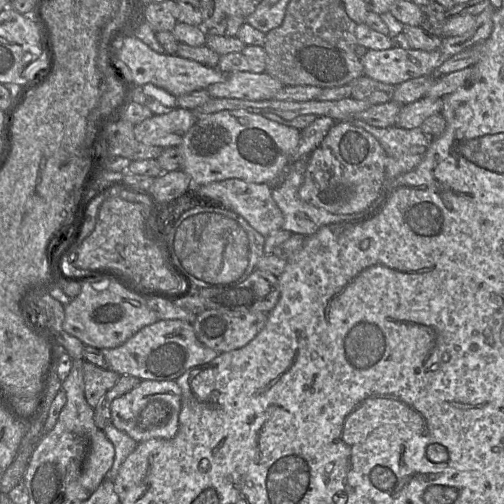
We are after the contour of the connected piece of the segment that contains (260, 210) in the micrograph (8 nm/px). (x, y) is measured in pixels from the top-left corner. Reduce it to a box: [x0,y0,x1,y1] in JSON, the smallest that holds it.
[196,179,284,237]

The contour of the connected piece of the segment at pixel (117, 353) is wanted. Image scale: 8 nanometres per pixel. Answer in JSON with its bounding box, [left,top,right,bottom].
[100,320,218,380]

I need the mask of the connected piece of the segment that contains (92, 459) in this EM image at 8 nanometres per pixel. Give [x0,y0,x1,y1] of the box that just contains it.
[79,429,114,493]

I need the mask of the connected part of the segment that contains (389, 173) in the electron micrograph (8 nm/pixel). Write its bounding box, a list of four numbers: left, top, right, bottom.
[353,120,434,183]

